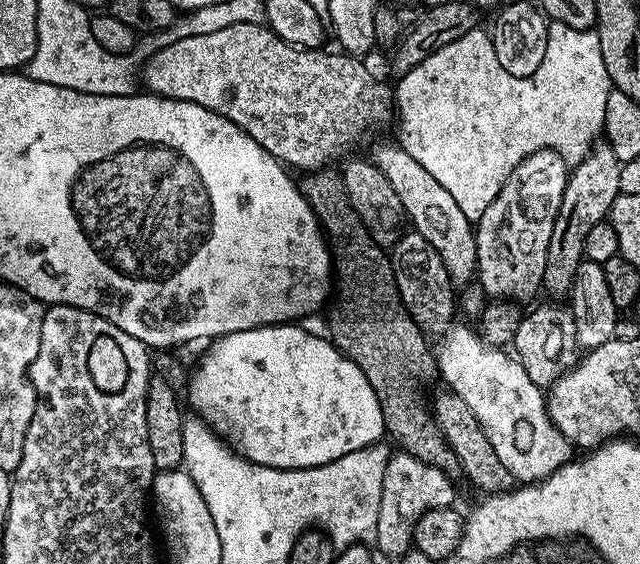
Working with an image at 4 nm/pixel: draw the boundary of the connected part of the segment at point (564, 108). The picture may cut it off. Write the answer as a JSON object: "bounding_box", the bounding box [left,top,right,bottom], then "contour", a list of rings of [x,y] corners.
{"bounding_box":[396,22,612,220],"contour":[[[563,22],[549,23],[548,44],[544,48],[544,60],[540,60],[540,68],[536,68],[536,72],[532,72],[532,76],[527,78],[512,76],[512,72],[508,72],[504,64],[496,60],[493,37],[487,31],[485,34],[481,28],[475,28],[456,40],[442,42],[422,63],[416,65],[416,68],[412,68],[407,75],[399,77],[396,84],[398,84],[396,85],[396,122],[398,120],[399,138],[397,141],[409,156],[412,156],[413,160],[416,160],[417,164],[420,164],[460,204],[461,211],[471,220],[478,219],[484,212],[484,208],[488,208],[488,204],[496,200],[497,194],[502,191],[502,185],[511,178],[518,163],[530,154],[538,150],[555,150],[567,164],[582,162],[584,156],[588,156],[588,152],[594,147],[596,139],[603,133],[604,112],[608,108],[608,100],[612,93],[610,77],[608,71],[604,69],[604,60],[600,56],[600,36],[597,29],[581,30],[572,28]]]}

